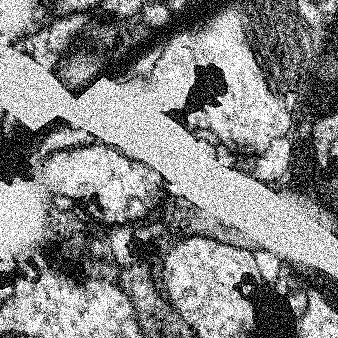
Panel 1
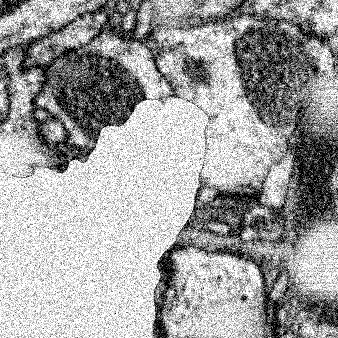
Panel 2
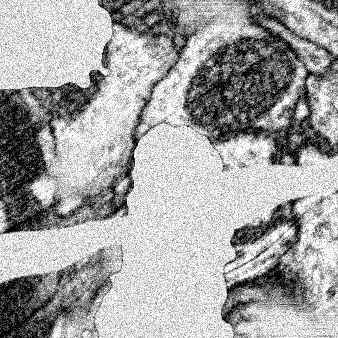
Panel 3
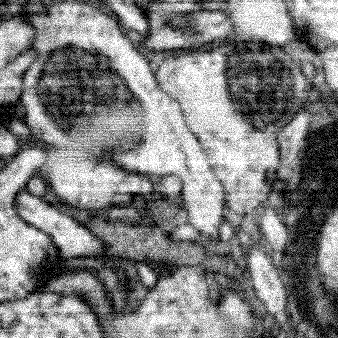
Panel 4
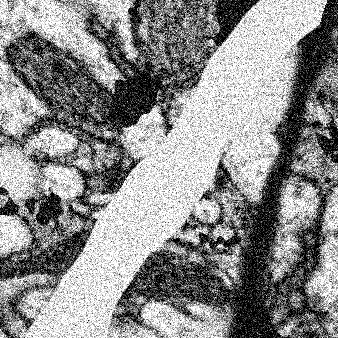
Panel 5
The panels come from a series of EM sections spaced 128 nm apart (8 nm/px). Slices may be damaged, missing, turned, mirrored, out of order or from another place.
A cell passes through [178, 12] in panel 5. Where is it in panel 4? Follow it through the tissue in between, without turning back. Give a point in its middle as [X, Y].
[178, 22]

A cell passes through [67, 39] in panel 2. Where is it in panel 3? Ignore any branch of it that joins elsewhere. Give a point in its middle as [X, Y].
[314, 57]

